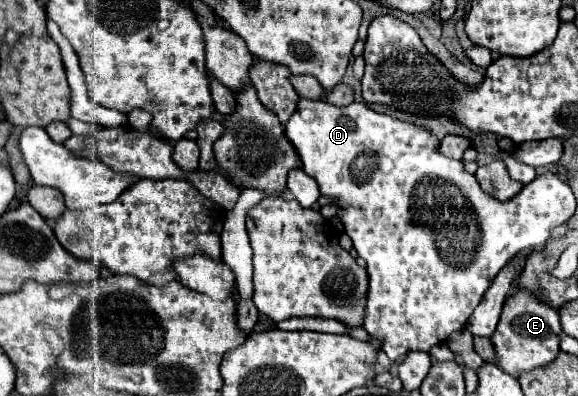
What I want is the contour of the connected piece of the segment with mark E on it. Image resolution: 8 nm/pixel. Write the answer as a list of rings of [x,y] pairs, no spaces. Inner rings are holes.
[[[517,290],[505,300],[501,320],[497,324],[495,334],[491,336],[497,352],[497,366],[503,372],[509,372],[511,376],[519,376],[525,370],[549,364],[559,354],[559,336],[561,336],[559,312],[537,300],[533,292]]]

